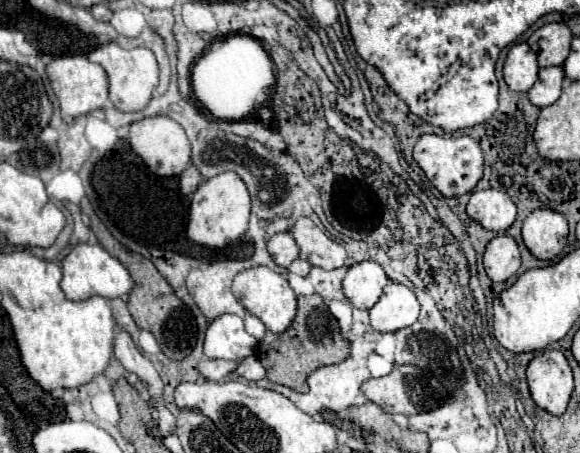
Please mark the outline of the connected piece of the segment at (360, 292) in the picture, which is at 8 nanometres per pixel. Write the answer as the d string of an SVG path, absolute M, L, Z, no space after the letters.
M361 261L349 267L343 279L343 293L357 309L371 309L387 283L389 277L379 263Z

